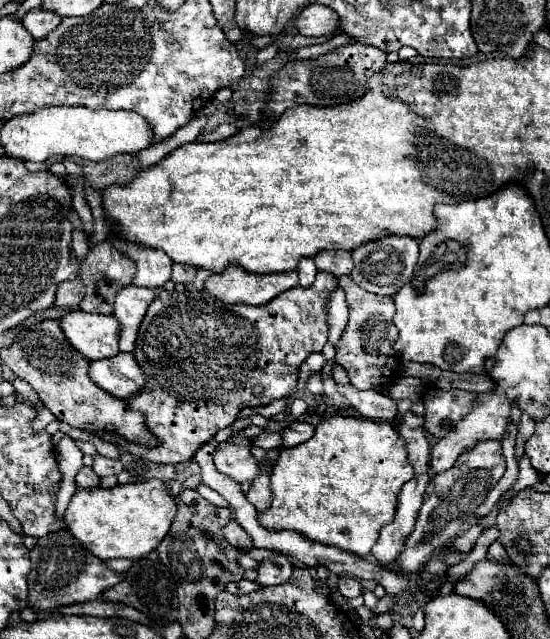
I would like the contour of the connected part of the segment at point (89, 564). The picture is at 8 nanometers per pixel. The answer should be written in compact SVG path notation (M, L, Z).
M60 528L48 536L42 536L36 540L36 546L30 550L30 562L32 570L28 576L28 606L30 608L42 608L52 610L68 604L78 602L90 602L94 598L100 598L100 592L104 588L110 588L112 584L118 584L124 580L122 572L110 570L104 560L92 556L74 536L68 528Z

